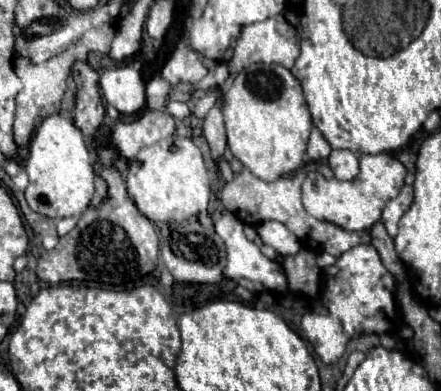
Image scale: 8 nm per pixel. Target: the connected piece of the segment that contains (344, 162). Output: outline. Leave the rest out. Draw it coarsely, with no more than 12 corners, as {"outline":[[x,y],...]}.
{"outline":[[332,150],[328,166],[338,180],[358,174],[358,156]]}

